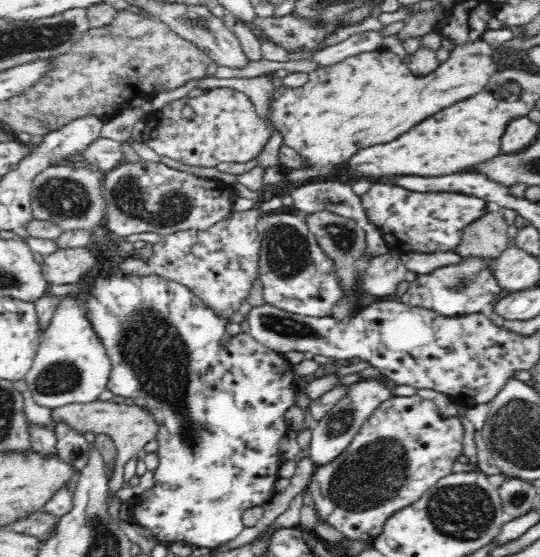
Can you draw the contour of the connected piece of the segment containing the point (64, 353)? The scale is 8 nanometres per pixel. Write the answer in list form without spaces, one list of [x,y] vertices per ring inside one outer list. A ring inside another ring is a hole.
[[[67,294],[59,299],[50,324],[40,336],[31,369],[24,377],[35,403],[53,410],[71,403],[93,403],[108,389],[112,363],[88,318],[86,300]]]

